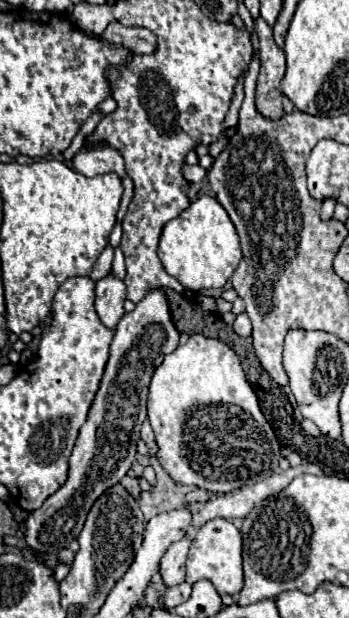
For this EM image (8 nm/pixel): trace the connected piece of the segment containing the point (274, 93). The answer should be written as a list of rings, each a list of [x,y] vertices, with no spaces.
[[[262,17],[256,21],[260,37],[260,77],[256,85],[256,109],[270,119],[280,119],[284,113],[292,113],[294,105],[280,93],[280,81],[284,79],[286,57],[284,51],[272,39],[272,27]]]

